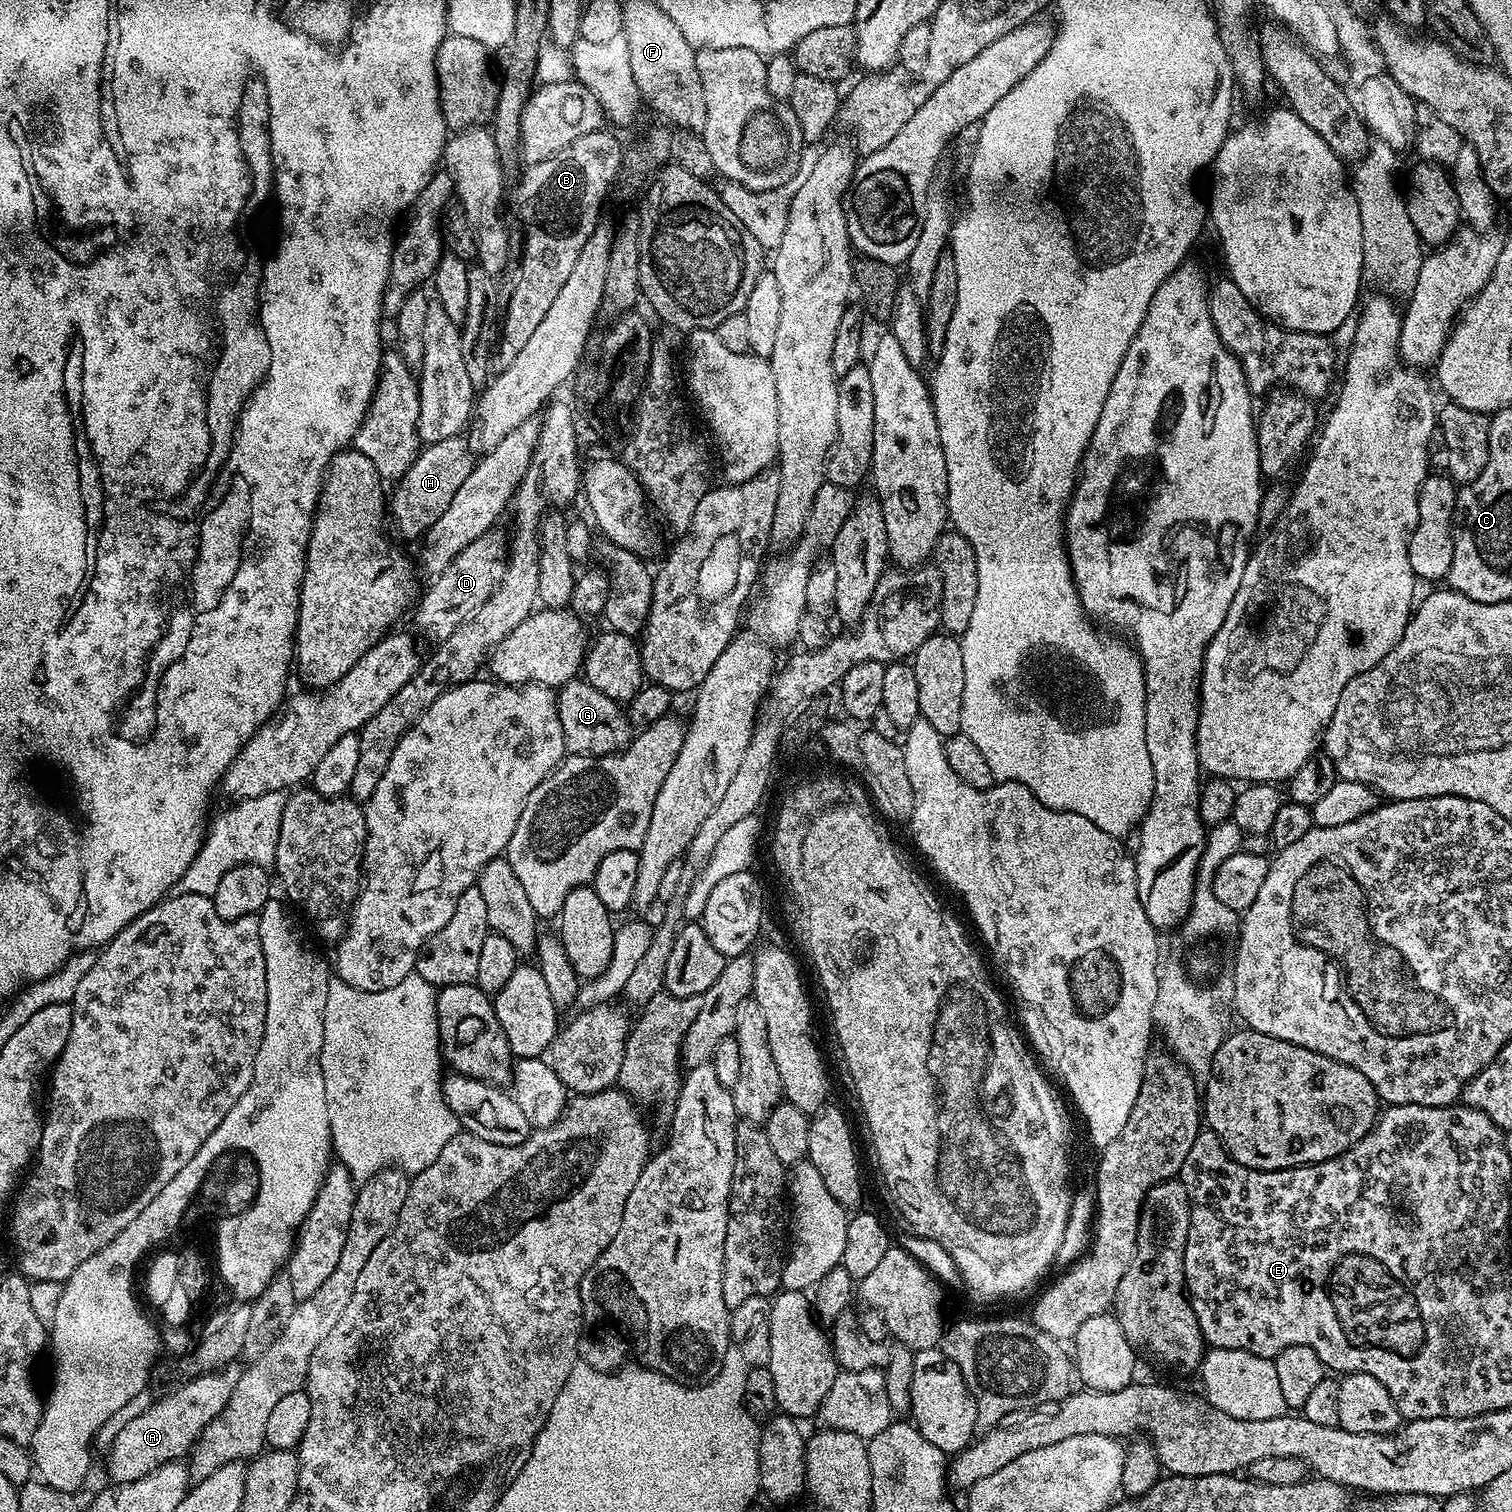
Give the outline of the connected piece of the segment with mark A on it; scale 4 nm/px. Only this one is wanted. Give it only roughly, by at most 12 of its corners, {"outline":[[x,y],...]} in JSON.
{"outline":[[241,1365],[185,1379],[107,1445],[109,1481],[179,1461]]}

